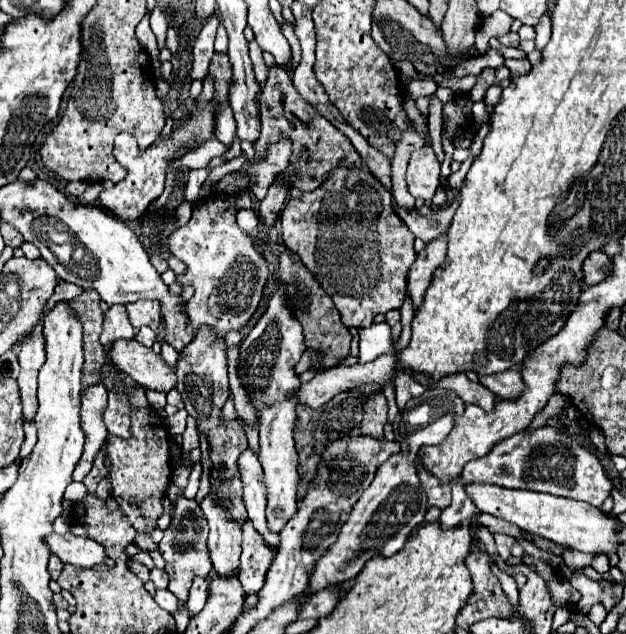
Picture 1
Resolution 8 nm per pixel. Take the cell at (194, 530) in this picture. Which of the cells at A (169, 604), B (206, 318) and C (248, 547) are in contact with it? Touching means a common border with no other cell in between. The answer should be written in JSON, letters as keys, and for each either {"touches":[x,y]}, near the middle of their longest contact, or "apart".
{"A":{"touches":[174,596]},"B":"apart","C":"apart"}

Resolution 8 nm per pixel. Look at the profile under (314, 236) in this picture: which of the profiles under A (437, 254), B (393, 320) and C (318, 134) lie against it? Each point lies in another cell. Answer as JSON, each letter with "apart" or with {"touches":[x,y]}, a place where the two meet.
{"A":{"touches":[407,273]},"B":{"touches":[392,310]},"C":{"touches":[329,172]}}

